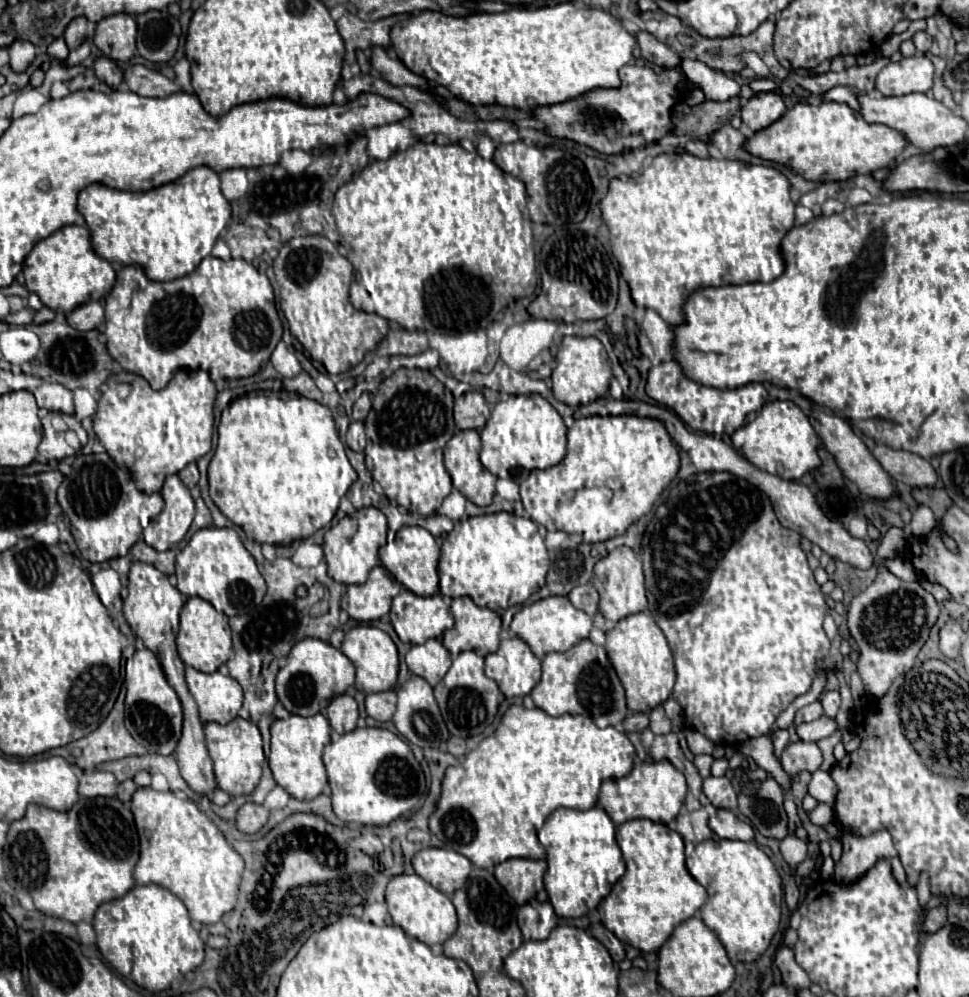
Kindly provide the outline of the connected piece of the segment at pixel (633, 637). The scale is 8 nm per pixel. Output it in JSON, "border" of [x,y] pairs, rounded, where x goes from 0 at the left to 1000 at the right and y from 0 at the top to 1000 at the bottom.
{"border":[[[659,614],[639,622],[635,630],[626,634],[624,652],[631,666],[635,668],[635,674],[639,676],[639,682],[643,684],[643,690],[647,694],[647,708],[653,714],[668,716],[692,698],[697,688],[697,664],[688,640],[680,632],[672,616]]]}

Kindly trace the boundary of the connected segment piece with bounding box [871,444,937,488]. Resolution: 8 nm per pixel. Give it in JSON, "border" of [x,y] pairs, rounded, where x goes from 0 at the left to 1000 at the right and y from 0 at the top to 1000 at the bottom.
{"border":[[[905,445],[899,451],[899,455],[905,459],[905,463],[922,481],[932,483],[940,489],[963,487],[967,483],[967,473],[963,471],[963,467],[946,455],[934,451],[922,451],[913,445]]]}

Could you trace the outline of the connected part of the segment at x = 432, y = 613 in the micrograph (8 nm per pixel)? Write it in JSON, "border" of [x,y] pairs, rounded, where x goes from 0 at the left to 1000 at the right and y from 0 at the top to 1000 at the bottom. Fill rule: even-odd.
{"border":[[[414,592],[405,602],[402,625],[412,641],[422,646],[437,646],[443,640],[455,640],[467,628],[465,612],[459,602],[449,598],[430,598]]]}

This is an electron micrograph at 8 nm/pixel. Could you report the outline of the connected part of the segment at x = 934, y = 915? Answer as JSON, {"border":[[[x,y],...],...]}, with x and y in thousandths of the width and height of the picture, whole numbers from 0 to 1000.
{"border":[[[965,909],[965,911],[961,911],[961,913],[955,917],[955,923],[953,923],[950,933],[953,933],[955,937],[963,937],[965,933],[971,933],[975,927],[977,927],[975,909]]]}

